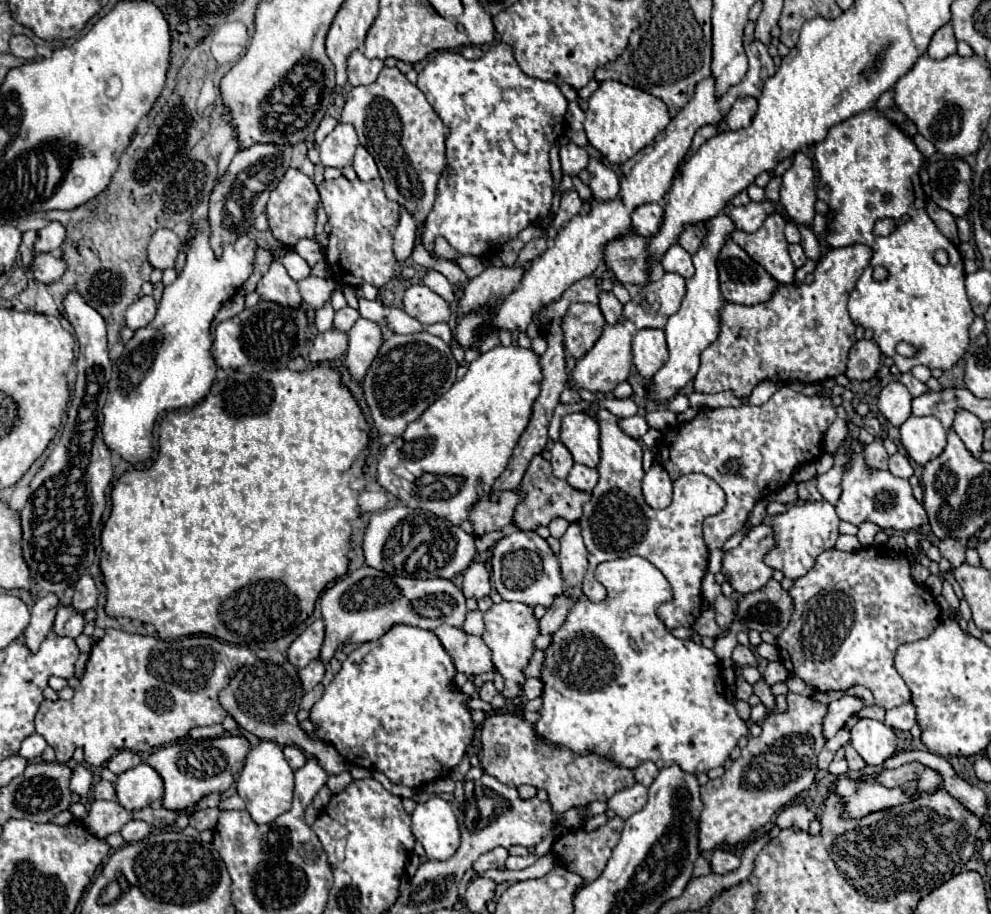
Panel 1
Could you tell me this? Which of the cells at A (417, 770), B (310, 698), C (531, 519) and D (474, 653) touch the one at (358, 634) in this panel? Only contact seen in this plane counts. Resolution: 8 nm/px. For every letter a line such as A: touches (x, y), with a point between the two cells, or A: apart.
A: touches (396, 624)
B: apart
C: apart
D: touches (448, 625)

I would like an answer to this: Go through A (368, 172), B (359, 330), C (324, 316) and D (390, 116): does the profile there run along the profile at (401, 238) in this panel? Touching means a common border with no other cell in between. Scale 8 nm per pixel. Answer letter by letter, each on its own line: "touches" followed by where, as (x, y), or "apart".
A: apart
B: apart
C: apart
D: touches (411, 214)

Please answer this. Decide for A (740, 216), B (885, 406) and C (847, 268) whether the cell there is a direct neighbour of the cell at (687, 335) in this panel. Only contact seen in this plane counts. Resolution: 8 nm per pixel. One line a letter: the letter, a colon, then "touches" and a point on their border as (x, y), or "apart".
A: touches (730, 219)
B: apart
C: touches (710, 342)

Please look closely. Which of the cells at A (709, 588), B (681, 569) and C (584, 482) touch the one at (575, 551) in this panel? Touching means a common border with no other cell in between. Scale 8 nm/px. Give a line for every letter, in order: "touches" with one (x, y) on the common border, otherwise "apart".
A: apart
B: touches (587, 553)
C: apart

